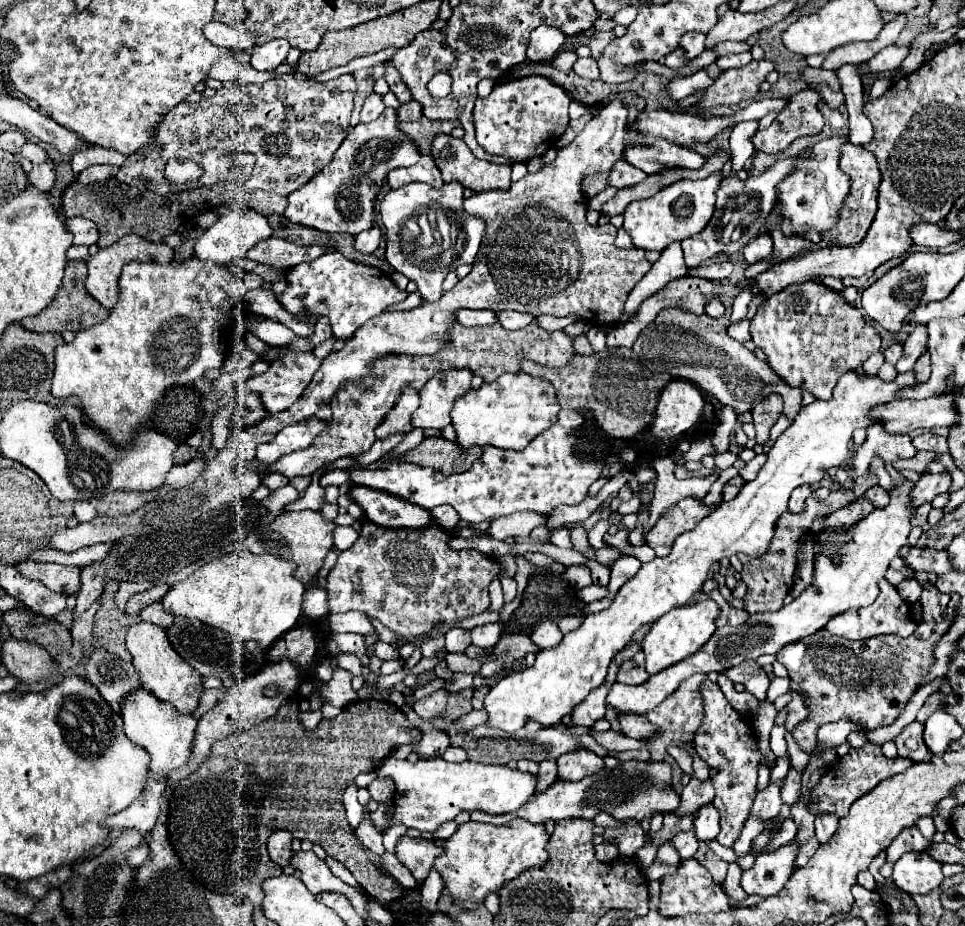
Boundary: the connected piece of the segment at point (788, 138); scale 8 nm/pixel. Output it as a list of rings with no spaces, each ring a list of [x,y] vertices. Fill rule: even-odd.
[[[806,88],[790,98],[788,108],[778,114],[778,118],[766,130],[758,130],[752,136],[754,148],[766,154],[778,154],[786,150],[800,136],[816,136],[822,132],[824,118],[818,110],[820,96]]]

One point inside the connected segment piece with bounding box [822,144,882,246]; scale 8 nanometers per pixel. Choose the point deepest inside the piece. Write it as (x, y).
(859, 209)

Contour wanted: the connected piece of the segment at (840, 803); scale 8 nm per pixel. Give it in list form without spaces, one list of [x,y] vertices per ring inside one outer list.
[[[868,744],[868,746],[862,746],[862,748],[850,748],[850,752],[846,756],[838,758],[834,764],[826,766],[824,776],[820,778],[818,786],[812,790],[812,804],[810,804],[810,808],[816,814],[820,814],[820,812],[832,812],[838,818],[844,818],[844,816],[848,816],[850,804],[856,798],[860,798],[866,792],[870,792],[872,788],[876,788],[882,780],[908,770],[910,766],[912,766],[912,760],[886,758],[880,752],[880,746],[874,746],[874,744]]]

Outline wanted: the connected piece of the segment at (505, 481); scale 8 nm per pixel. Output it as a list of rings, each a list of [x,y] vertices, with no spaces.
[[[562,410],[558,422],[536,436],[524,450],[504,450],[496,446],[484,446],[482,456],[472,464],[470,470],[460,474],[444,476],[442,472],[426,466],[404,462],[402,456],[392,458],[382,468],[350,468],[350,480],[360,486],[382,490],[396,498],[408,500],[424,510],[432,510],[440,504],[450,504],[462,522],[494,522],[496,518],[510,516],[526,510],[542,516],[550,516],[554,508],[566,504],[576,506],[588,496],[588,488],[602,476],[604,462],[584,458],[578,452],[582,438],[576,434],[584,424],[584,416],[576,410]]]

